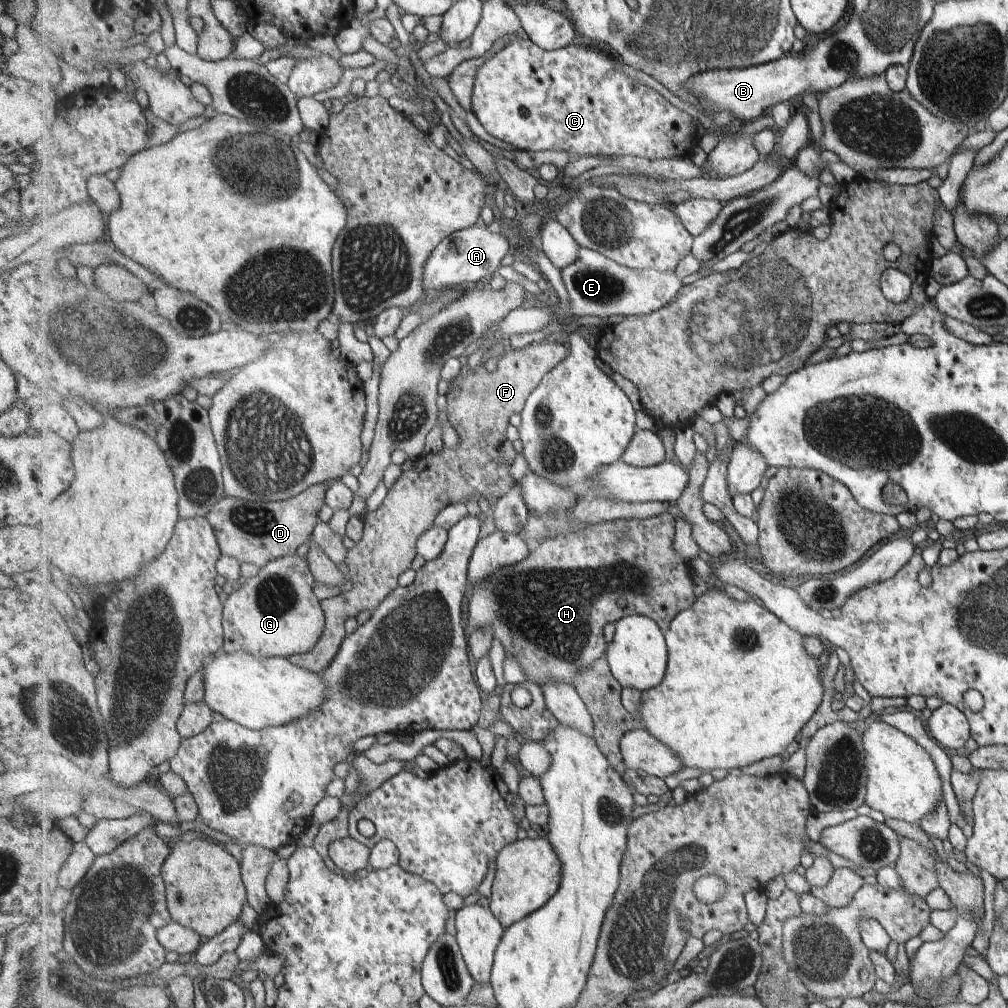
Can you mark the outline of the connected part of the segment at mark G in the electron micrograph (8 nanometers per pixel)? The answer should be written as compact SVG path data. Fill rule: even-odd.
M298 552L295 554L285 555L281 558L269 562L264 567L260 568L260 571L250 579L244 580L241 584L236 586L234 592L232 592L223 607L223 648L224 653L233 653L235 651L245 650L248 653L259 655L260 657L287 657L290 658L293 655L308 653L315 648L319 639L323 636L326 629L326 614L322 607L322 601L319 601L319 597L315 596L313 588L315 588L316 578L310 569L310 562L308 556L301 556Z

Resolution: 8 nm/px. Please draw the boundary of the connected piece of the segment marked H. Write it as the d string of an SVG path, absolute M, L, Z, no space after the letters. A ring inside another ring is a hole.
M675 511L667 512L656 517L648 519L617 519L598 523L591 527L587 527L579 532L569 532L561 534L555 538L547 538L543 540L539 546L531 549L530 555L519 564L508 566L498 570L491 578L485 579L480 585L475 585L473 594L469 601L468 620L469 629L475 630L479 627L491 627L494 630L494 636L501 641L507 655L515 656L517 662L525 670L528 679L539 682L541 686L545 683L567 683L574 686L577 676L583 669L589 669L595 661L601 658L608 648L607 640L603 636L603 628L609 622L616 622L623 617L631 615L647 615L655 622L658 622L662 630L666 633L669 630L671 621L678 616L682 610L691 608L697 600L695 592L693 592L693 571L690 567L689 560L684 560L673 548L675 542Z

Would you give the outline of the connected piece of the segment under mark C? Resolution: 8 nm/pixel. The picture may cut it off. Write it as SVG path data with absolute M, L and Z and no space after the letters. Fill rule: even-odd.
M515 38L509 42L479 69L472 96L472 112L488 134L519 150L564 150L574 155L575 160L581 156L599 155L631 155L653 160L689 157L693 147L698 146L697 141L693 142L691 122L694 118L675 108L659 92L619 72L605 54L585 48L578 41L552 51L529 38Z

